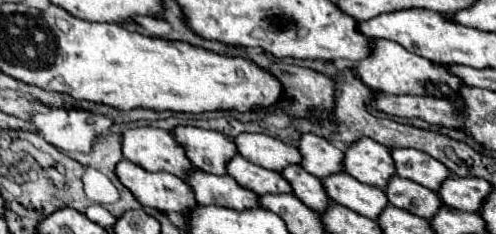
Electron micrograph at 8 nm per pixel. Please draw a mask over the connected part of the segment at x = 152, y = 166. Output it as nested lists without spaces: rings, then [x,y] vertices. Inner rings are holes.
[[[155,127],[127,129],[123,133],[123,155],[147,171],[167,171],[183,179],[195,169],[185,147],[169,131]]]

